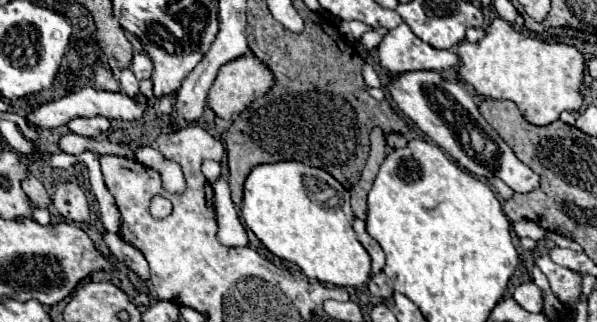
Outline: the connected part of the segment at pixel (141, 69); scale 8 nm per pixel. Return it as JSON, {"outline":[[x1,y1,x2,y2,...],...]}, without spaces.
{"outline":[[134,52,130,70,136,74,138,80,142,80,142,78,150,78,150,74,152,74,152,62,150,62,150,58,148,58,146,54,142,54,142,52]]}

